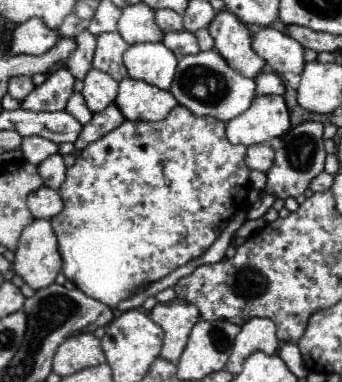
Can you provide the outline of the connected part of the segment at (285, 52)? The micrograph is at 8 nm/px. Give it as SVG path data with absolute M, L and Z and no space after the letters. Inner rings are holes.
M262 27L252 35L252 49L276 73L300 73L304 67L304 47L276 27Z

